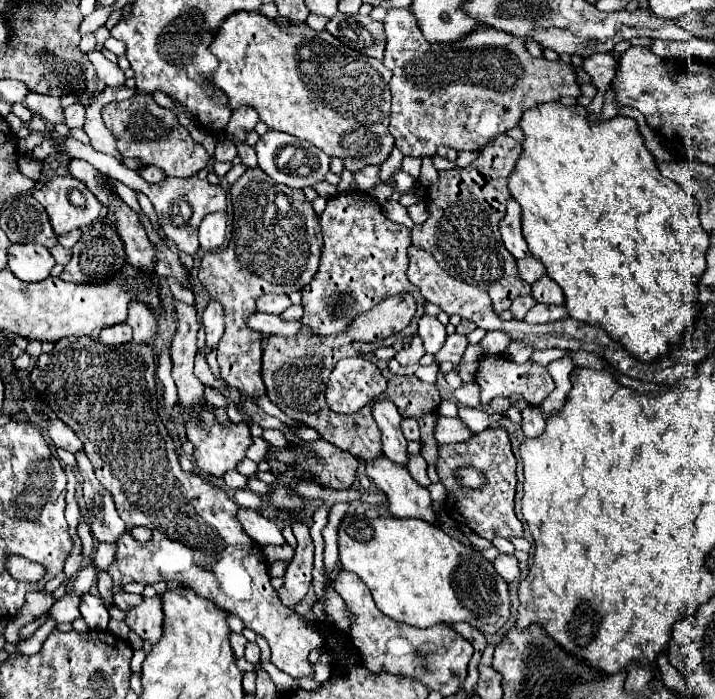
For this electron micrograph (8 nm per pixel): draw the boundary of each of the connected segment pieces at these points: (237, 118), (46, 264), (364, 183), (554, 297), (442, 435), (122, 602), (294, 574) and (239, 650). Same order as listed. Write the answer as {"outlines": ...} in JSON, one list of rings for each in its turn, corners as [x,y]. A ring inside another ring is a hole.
{"outlines":[[[[241,106],[239,110],[233,110],[227,132],[235,142],[243,142],[245,134],[253,130],[257,122],[259,122],[259,116],[255,114],[255,110],[251,110],[251,106]]],[[[13,244],[7,254],[7,268],[25,282],[41,282],[49,276],[55,260],[45,246]]],[[[365,166],[363,170],[357,170],[357,172],[353,174],[353,178],[355,178],[357,186],[367,192],[367,190],[371,190],[375,184],[379,184],[379,166]]],[[[549,276],[539,278],[539,282],[531,286],[531,296],[541,304],[555,304],[555,306],[563,304],[563,292]]],[[[437,414],[437,426],[435,426],[437,444],[465,442],[469,436],[471,436],[469,428],[459,418],[447,418],[447,416]]],[[[115,590],[115,594],[113,594],[115,606],[121,608],[121,610],[125,610],[125,612],[127,612],[131,606],[139,604],[139,600],[143,600],[139,594],[129,594],[129,592],[125,592],[125,590]]],[[[293,520],[293,534],[297,538],[297,550],[285,572],[285,584],[279,590],[281,602],[291,608],[307,594],[313,570],[313,542],[309,524],[305,524],[303,520]]],[[[231,632],[229,640],[231,640],[231,648],[233,648],[233,654],[235,654],[235,658],[239,660],[239,658],[243,656],[243,652],[245,652],[245,644],[247,644],[247,638],[245,638],[243,634],[235,634],[235,632]]]]}

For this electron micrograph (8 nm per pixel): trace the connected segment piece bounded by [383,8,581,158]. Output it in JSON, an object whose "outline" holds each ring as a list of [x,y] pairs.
{"outline":[[[389,8],[383,20],[387,46],[385,46],[385,66],[393,72],[391,76],[391,124],[389,132],[395,138],[395,146],[403,156],[435,156],[439,146],[453,150],[475,152],[495,136],[505,134],[509,128],[519,124],[525,110],[541,104],[559,100],[563,96],[579,98],[581,82],[571,64],[561,60],[533,58],[523,38],[515,38],[503,30],[491,30],[491,26],[479,26],[465,40],[453,44],[429,44],[423,34],[419,34],[415,16],[407,8]]]}

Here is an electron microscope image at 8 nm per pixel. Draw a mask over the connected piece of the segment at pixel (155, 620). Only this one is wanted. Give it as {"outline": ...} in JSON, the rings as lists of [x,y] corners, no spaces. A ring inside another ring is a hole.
{"outline":[[[145,598],[139,606],[131,608],[127,612],[125,624],[143,640],[149,640],[151,644],[159,642],[161,638],[161,626],[163,626],[163,610],[161,610],[161,598]]]}

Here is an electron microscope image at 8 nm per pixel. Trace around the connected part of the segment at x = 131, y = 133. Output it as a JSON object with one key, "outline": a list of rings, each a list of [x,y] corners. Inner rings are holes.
{"outline":[[[135,94],[123,102],[113,102],[103,108],[103,122],[115,136],[117,148],[123,158],[139,158],[143,166],[157,166],[165,176],[189,178],[203,170],[209,162],[209,154],[203,146],[195,144],[189,132],[177,122],[171,110],[161,108],[147,94]]]}

